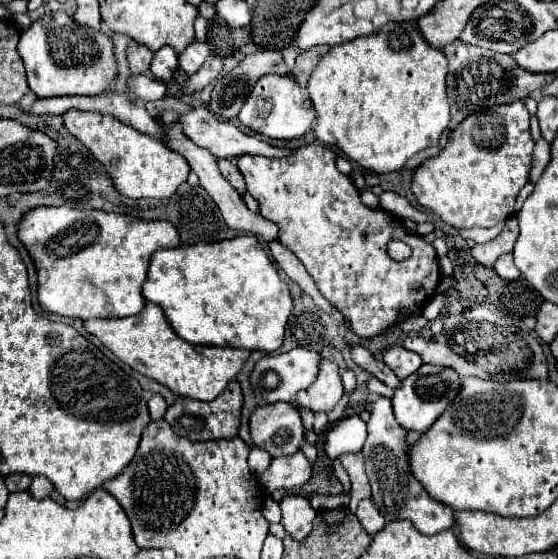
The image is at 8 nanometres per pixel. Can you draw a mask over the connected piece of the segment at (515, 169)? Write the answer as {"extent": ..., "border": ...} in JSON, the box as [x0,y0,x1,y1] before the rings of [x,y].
{"extent":[411,102,535,228],"border":[[[511,102],[469,114],[453,132],[439,156],[423,160],[411,190],[423,208],[433,210],[455,228],[491,228],[515,212],[515,198],[529,182],[535,140],[529,132],[525,104]]]}

